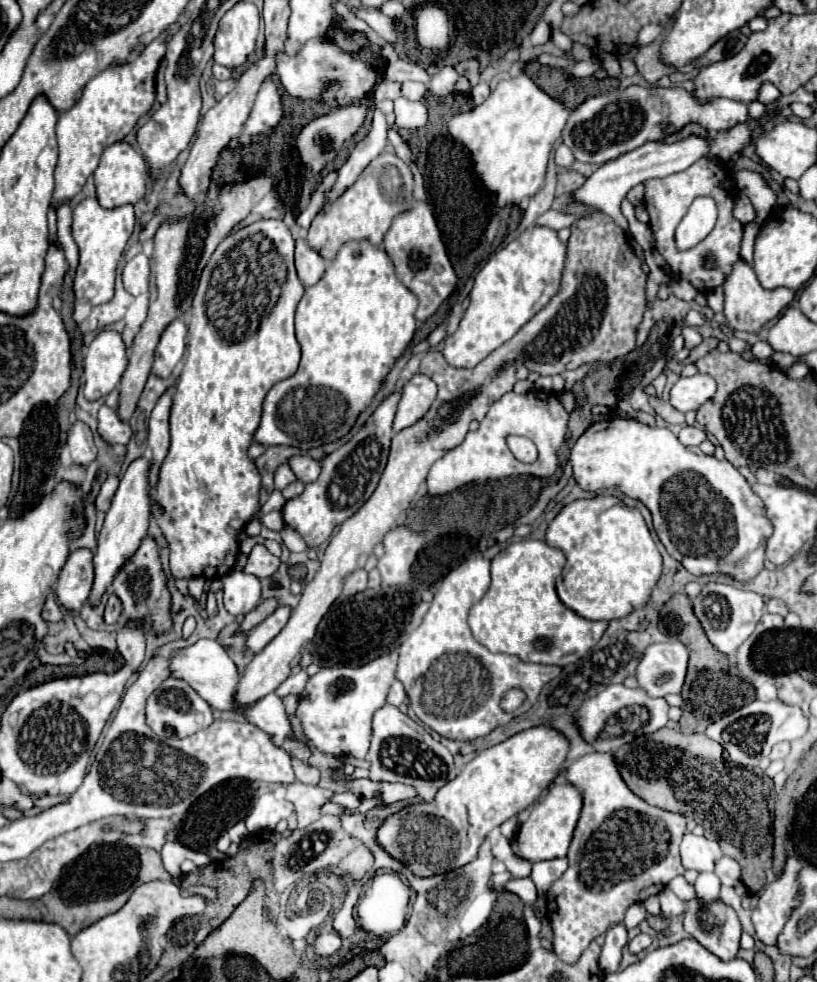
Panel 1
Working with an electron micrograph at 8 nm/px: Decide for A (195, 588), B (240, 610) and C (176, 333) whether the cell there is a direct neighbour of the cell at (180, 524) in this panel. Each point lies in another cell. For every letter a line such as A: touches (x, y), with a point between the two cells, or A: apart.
A: touches (198, 576)
B: touches (227, 574)
C: touches (186, 344)

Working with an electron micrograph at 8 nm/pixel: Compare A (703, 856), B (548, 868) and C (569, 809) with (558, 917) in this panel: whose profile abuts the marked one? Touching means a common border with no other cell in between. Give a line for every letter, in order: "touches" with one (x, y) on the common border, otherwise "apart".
A: touches (678, 850)
B: touches (555, 880)
C: touches (582, 801)

